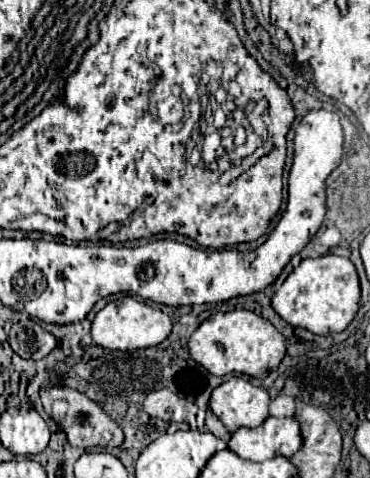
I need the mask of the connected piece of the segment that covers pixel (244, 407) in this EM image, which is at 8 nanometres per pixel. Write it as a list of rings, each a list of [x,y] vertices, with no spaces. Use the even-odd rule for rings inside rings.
[[[231,377],[213,389],[209,409],[229,433],[239,427],[259,427],[269,417],[269,393],[243,377]]]

